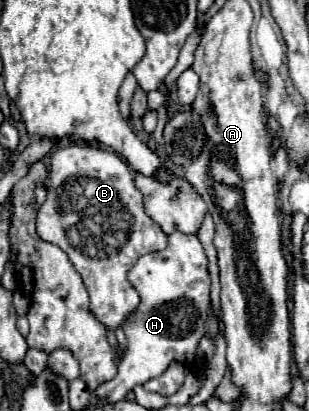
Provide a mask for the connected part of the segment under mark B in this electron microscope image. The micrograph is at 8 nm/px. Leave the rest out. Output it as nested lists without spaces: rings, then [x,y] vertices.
[[[63,145],[59,147],[51,157],[51,169],[49,169],[49,195],[45,203],[39,207],[37,215],[37,233],[41,239],[61,247],[77,273],[83,279],[83,285],[89,293],[89,307],[95,319],[109,331],[115,331],[123,325],[127,315],[135,311],[139,305],[139,293],[135,287],[131,287],[127,279],[127,271],[137,263],[137,259],[151,251],[161,251],[167,247],[167,235],[163,229],[147,215],[143,207],[143,193],[135,187],[133,175],[127,167],[127,163],[117,155],[109,153],[91,145]]]

